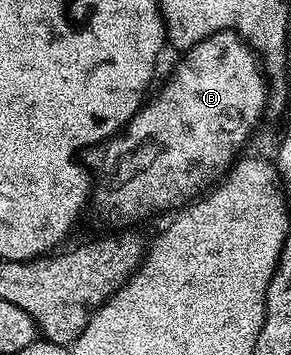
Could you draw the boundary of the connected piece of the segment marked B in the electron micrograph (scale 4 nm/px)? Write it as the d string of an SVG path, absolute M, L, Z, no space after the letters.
M215 32L205 40L195 41L189 48L192 49L181 58L180 65L165 82L164 92L158 93L153 100L151 97L116 135L97 147L87 149L86 164L94 173L95 184L90 200L112 224L121 220L124 223L121 225L136 226L147 216L171 213L195 201L201 193L228 175L238 154L245 151L244 143L259 126L264 107L269 107L270 84L261 57L237 32Z

